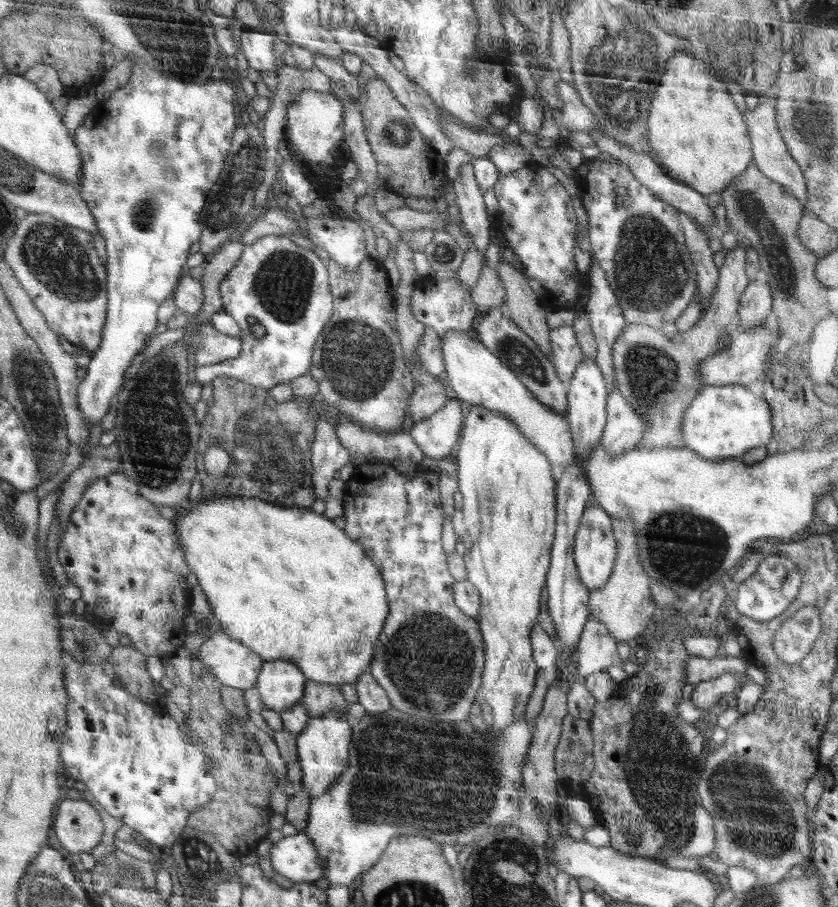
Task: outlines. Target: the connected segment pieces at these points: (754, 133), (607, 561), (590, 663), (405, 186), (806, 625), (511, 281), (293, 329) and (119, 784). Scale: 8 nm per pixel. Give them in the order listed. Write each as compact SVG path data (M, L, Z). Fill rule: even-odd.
M775 104L759 105L754 110L746 110L743 115L744 123L748 129L748 135L751 141L751 152L753 153L753 161L756 163L758 170L774 182L785 186L802 204L804 208L807 206L807 186L801 168L798 163L788 153L786 144L782 139L780 130L775 122Z
M593 501L583 510L580 517L580 526L575 534L573 558L576 569L579 570L578 578L589 592L603 589L611 580L618 558L618 541L615 538L612 516Z
M589 615L580 640L577 642L577 678L584 680L589 674L621 664L620 655L616 651L616 643L604 624Z
M383 79L369 81L365 85L365 91L366 102L360 108L365 126L364 136L372 147L372 153L377 160L377 173L384 187L408 198L410 196L428 200L441 198L446 176L440 154L430 146L427 136L412 124L410 114L395 98L395 93Z
M805 606L792 613L778 628L772 643L773 651L786 663L800 662L811 651L821 630L820 610Z
M501 259L496 265L498 276L505 288L505 314L518 325L537 345L538 350L552 361L547 325L547 309L532 290L527 275Z
M268 235L245 245L238 262L219 286L223 310L240 327L242 352L235 359L196 366L197 382L203 385L218 377L232 377L252 386L270 390L277 384L294 381L295 378L308 373L312 366L312 355L318 336L330 317L334 316L334 295L331 293L329 281L330 274L326 262L315 251L294 243L288 235ZM250 320L262 324L266 328L266 335L255 337L250 330Z
M108 658L103 660L100 664L74 660L68 663L66 668L66 680L69 704L67 706L67 728L64 734L64 742L62 742L64 746L61 748L62 752L64 752L64 754L62 754L63 765L65 766L71 783L90 790L90 794L96 798L96 802L99 802L110 816L119 818L123 824L128 824L128 826L132 827L151 843L158 844L158 846L171 846L182 837L183 830L187 828L187 821L192 812L199 809L199 806L207 805L214 794L216 794L218 790L218 780L212 778L210 766L202 766L202 764L206 764L205 752L202 752L200 748L196 748L194 744L188 742L188 738L180 732L176 721L169 714L164 714L162 704L148 703L144 701L144 699L138 699L136 696L128 695L122 688L115 688L113 686L115 677L116 671L114 670L114 665Z

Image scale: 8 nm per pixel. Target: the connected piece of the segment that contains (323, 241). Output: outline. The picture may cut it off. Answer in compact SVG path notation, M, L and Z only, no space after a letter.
M312 218L306 220L307 237L316 245L321 246L329 254L329 258L340 266L346 267L354 272L362 262L368 257L366 252L366 243L362 227L352 219L346 218Z

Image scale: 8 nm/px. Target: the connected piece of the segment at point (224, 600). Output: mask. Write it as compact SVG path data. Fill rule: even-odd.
M222 495L205 501L201 500L197 505L190 505L188 502L184 507L178 508L179 511L173 523L179 542L182 542L184 552L187 552L185 558L188 567L192 568L192 574L196 575L200 588L204 591L204 596L214 611L214 618L220 621L221 631L224 634L238 638L244 646L250 647L265 662L281 660L295 663L306 677L314 682L341 686L342 684L356 684L359 681L358 678L370 667L374 654L374 643L386 624L389 612L386 585L384 585L382 574L378 568L374 567L370 558L366 557L359 542L348 538L345 532L332 524L333 520L328 520L324 515L314 514L300 507L279 507L252 497Z

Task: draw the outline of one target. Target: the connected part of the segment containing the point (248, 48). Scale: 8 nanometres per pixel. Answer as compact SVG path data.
M270 27L244 28L241 34L241 52L244 53L249 66L260 72L274 72L274 56L272 56L272 30Z

